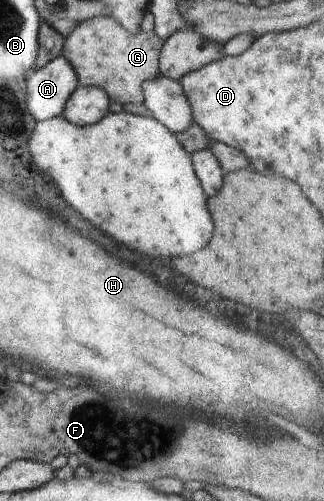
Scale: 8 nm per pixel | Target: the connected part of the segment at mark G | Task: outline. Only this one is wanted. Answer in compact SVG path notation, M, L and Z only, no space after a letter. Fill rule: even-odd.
M96 16L79 23L66 37L63 56L76 72L80 86L102 87L110 101L144 104L143 83L160 75L163 40L156 32L130 33L113 17Z

